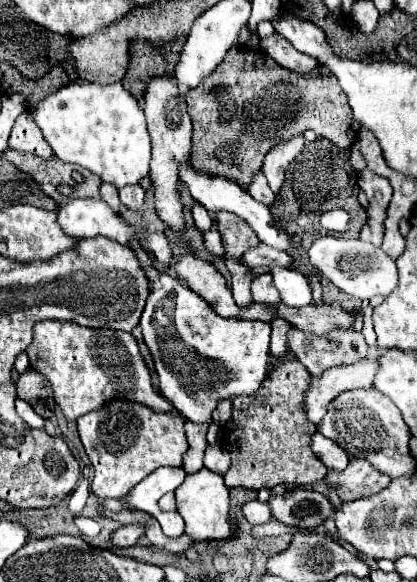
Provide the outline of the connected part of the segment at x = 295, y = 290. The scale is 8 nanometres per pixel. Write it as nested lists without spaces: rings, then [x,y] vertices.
[[[249,267],[249,271],[257,277],[263,273],[271,273],[275,287],[281,293],[281,299],[287,307],[305,307],[313,305],[311,299],[311,287],[307,279],[299,271],[291,271],[285,267],[261,267],[259,273],[255,273],[255,267]]]

